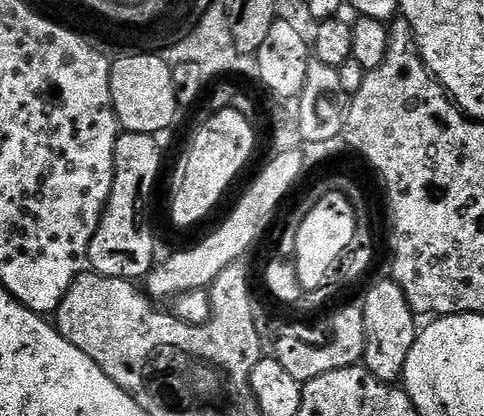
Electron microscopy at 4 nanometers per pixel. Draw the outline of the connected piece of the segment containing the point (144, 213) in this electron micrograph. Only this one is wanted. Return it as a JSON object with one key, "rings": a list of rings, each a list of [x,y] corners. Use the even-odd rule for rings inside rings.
{"rings":[[[121,133],[116,142],[116,171],[114,184],[110,188],[108,203],[104,215],[100,218],[98,232],[90,240],[88,260],[91,269],[107,278],[126,278],[144,280],[152,273],[156,258],[156,238],[152,235],[152,193],[156,190],[156,181],[160,178],[160,146],[151,134]]]}

